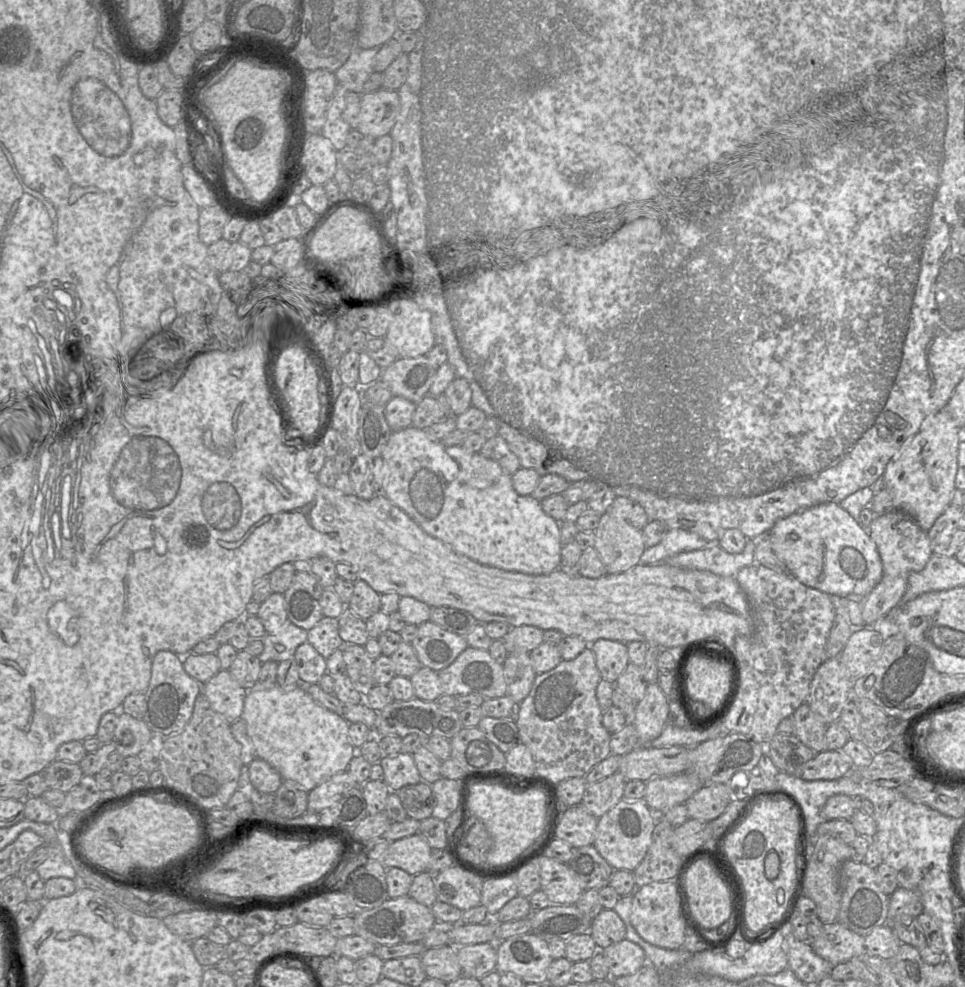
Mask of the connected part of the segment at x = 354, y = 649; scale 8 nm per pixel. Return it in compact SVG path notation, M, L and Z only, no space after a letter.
M345 644L342 648L346 665L346 675L354 688L365 698L373 686L374 661L366 652L364 646Z

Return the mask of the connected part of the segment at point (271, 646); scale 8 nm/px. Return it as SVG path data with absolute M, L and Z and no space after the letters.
M287 620L279 630L263 637L264 649L257 657L262 663L267 661L279 663L287 659L294 659L296 649L307 642L307 637L306 630Z

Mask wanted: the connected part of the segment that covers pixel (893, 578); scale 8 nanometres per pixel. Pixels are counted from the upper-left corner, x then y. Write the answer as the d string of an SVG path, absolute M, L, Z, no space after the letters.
M900 510L875 515L870 525L870 538L877 547L883 573L877 585L859 599L864 626L873 625L898 605L906 591L909 574L922 570L933 553L927 532Z

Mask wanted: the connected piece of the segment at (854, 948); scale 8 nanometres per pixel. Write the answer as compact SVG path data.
M838 921L824 924L821 933L805 943L810 943L813 951L831 966L861 958L866 952L865 937L849 930Z

